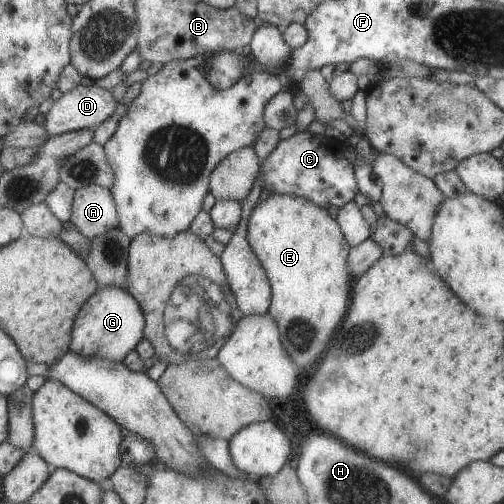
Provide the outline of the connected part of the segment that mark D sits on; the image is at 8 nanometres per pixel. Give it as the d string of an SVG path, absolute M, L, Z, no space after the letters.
M93 84L76 86L54 101L52 108L44 114L42 124L48 136L56 136L86 128L96 129L116 111L118 101L110 90Z

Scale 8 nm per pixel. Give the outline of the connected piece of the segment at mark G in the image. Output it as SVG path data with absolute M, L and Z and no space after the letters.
M98 286L98 290L82 304L71 334L70 351L80 356L108 358L123 362L128 352L136 349L144 337L145 317L138 302L121 287Z

